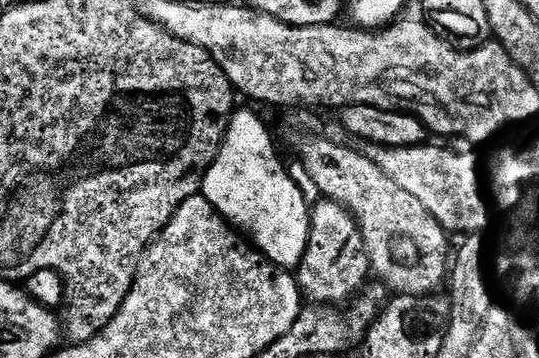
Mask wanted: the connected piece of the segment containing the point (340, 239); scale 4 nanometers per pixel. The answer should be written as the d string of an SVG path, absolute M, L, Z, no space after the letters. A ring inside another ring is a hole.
M321 198L318 201L311 208L309 241L296 273L297 283L306 301L314 300L311 302L317 306L341 306L352 301L366 287L365 279L371 276L369 256L355 217L333 200Z

